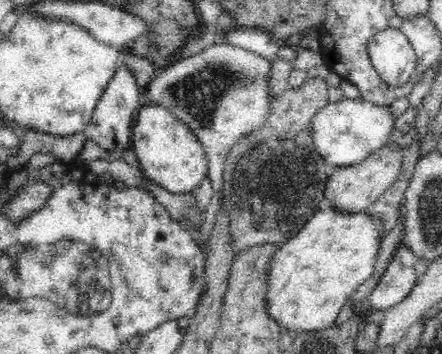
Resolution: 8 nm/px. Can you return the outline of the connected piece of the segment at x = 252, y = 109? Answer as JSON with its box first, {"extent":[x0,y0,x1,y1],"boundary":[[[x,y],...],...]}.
{"extent":[146,44,274,246],"boundary":[[[216,44],[189,57],[175,57],[165,68],[159,69],[147,84],[146,103],[167,108],[176,118],[187,124],[198,137],[206,152],[208,176],[212,179],[212,198],[204,211],[204,222],[197,229],[195,241],[200,246],[209,238],[215,223],[223,190],[223,170],[231,148],[244,136],[263,125],[274,96],[269,93],[271,61],[259,54],[234,46]]]}

